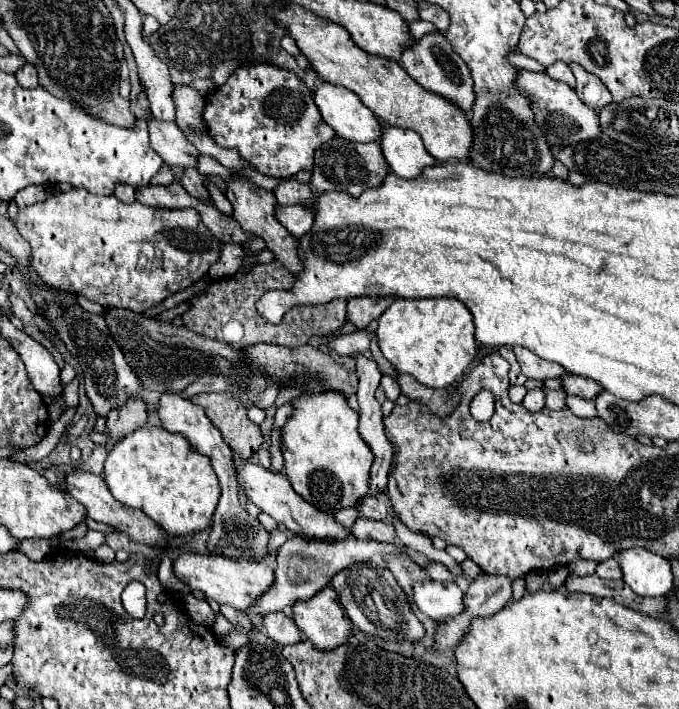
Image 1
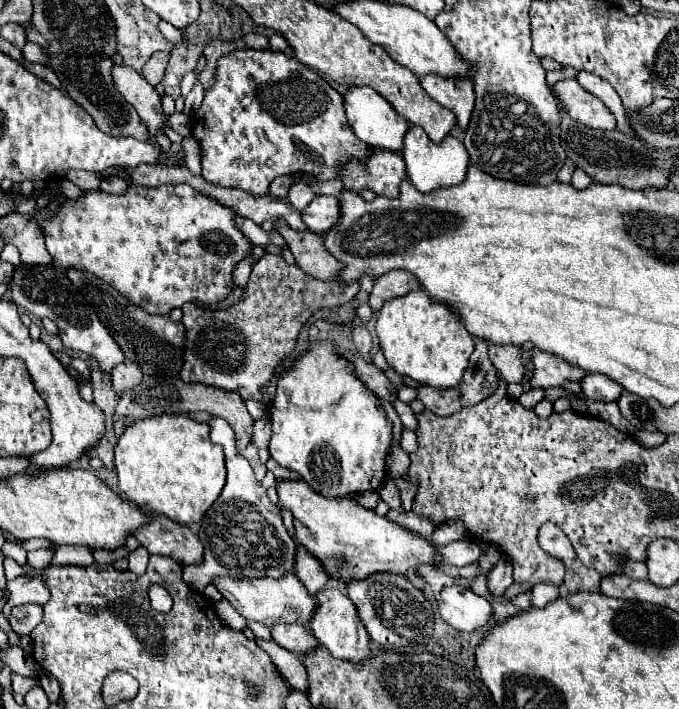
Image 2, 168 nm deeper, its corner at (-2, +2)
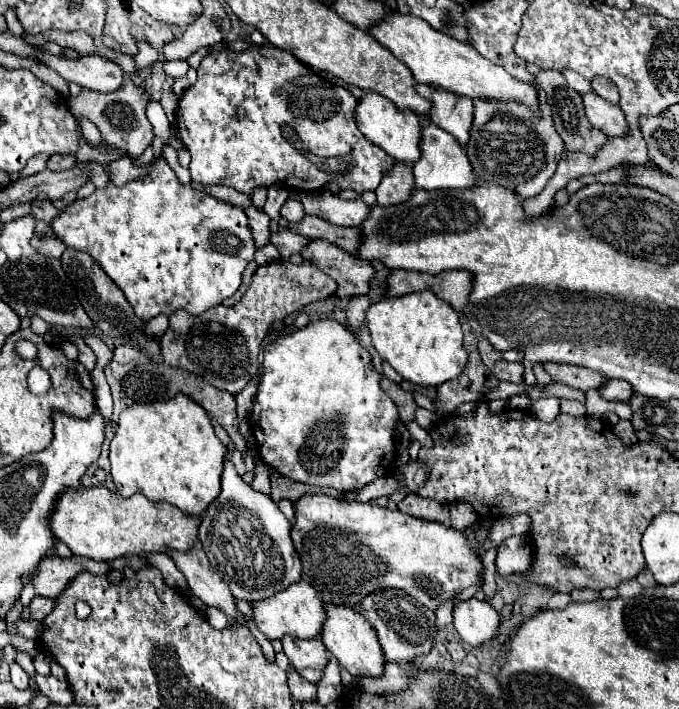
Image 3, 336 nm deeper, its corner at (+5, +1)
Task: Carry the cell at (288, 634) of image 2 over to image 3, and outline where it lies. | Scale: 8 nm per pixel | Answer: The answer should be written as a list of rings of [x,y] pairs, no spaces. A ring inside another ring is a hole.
[[[283,638],[281,642],[283,642],[283,652],[289,656],[293,668],[323,670],[329,662],[329,654],[321,638],[313,638],[313,640]]]

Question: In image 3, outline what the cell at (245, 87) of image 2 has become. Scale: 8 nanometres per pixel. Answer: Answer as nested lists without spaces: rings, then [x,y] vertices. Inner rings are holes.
[[[263,44],[245,52],[211,52],[203,58],[197,74],[197,82],[183,92],[177,112],[177,134],[191,154],[189,172],[195,182],[231,186],[243,194],[251,194],[253,188],[271,186],[275,182],[303,192],[337,184],[339,188],[351,188],[363,194],[375,190],[383,172],[387,174],[395,166],[395,160],[383,148],[371,144],[359,132],[355,124],[357,98],[343,86],[303,66],[287,50]]]

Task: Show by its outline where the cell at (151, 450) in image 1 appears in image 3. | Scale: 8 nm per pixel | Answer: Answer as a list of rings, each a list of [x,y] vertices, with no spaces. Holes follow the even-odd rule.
[[[181,392],[163,402],[125,408],[109,450],[111,476],[123,498],[141,492],[149,500],[165,500],[197,516],[221,492],[225,456],[227,448],[215,436],[207,410]]]

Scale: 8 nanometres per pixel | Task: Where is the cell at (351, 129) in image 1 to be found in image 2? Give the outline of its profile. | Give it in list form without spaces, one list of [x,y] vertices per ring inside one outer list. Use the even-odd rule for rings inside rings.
[[[350,87],[344,93],[344,111],[346,111],[346,119],[348,119],[348,125],[352,127],[354,135],[360,141],[364,141],[366,145],[374,145],[380,149],[390,149],[390,151],[402,149],[402,137],[408,129],[408,123],[402,121],[402,117],[392,109],[392,105],[374,89]]]

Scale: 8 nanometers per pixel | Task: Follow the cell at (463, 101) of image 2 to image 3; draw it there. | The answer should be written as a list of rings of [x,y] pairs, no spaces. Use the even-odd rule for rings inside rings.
[[[415,84],[415,90],[433,104],[429,114],[431,120],[439,128],[455,136],[457,142],[465,148],[469,140],[469,128],[473,122],[473,102],[469,98],[459,98],[457,94],[427,84]]]

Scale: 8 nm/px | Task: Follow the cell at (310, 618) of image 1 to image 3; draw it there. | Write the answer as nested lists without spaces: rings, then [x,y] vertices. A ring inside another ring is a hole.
[[[327,606],[327,622],[321,634],[327,650],[331,654],[335,654],[341,662],[341,666],[345,670],[349,670],[353,676],[371,676],[371,678],[379,678],[385,672],[385,656],[383,656],[383,648],[379,644],[379,638],[375,634],[375,628],[369,626],[369,622],[355,612],[353,608],[347,606]]]

